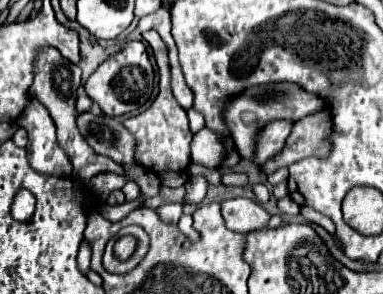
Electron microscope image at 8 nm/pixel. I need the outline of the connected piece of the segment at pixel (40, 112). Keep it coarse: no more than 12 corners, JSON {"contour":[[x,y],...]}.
{"contour":[[32,99],[18,125],[28,131],[28,163],[69,177],[48,109]]}

